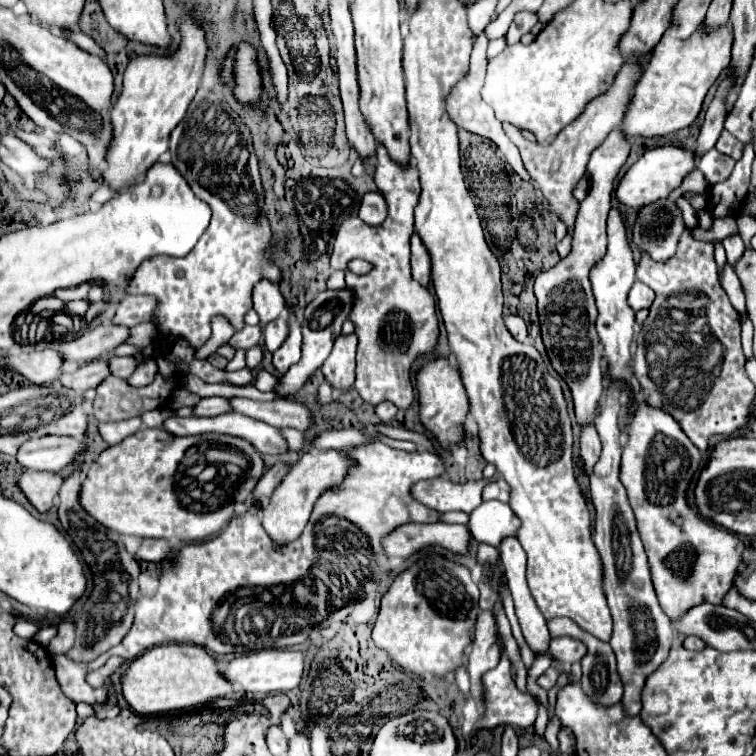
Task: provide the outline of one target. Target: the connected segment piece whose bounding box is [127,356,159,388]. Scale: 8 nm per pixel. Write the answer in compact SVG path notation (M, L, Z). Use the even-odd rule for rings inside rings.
M151 356L151 358L145 358L141 364L139 364L139 370L135 370L135 374L131 374L131 378L127 378L127 384L129 386L135 386L135 388L141 388L141 386L147 386L155 380L155 374L157 374L157 360Z

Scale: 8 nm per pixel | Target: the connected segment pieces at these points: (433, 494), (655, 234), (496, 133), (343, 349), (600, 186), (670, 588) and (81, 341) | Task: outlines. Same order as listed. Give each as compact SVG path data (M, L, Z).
M445 478L435 480L419 480L415 486L411 486L411 496L423 506L439 512L449 510L461 510L471 514L475 506L481 502L481 490L489 480L479 482L465 482L465 484L453 484Z
M667 196L637 212L631 230L631 244L639 252L649 254L655 262L665 262L675 254L683 230L683 212L679 210L677 200Z
M480 33L477 36L471 52L471 66L469 66L469 76L467 76L467 80L457 82L457 84L451 88L451 94L447 96L447 102L445 102L447 114L449 114L449 118L457 124L457 128L463 128L463 130L467 130L467 132L471 132L471 134L477 134L477 136L483 136L483 138L491 140L491 142L501 150L501 154L505 156L505 160L511 164L511 168L513 168L525 182L529 182L529 184L535 186L535 182L531 182L531 176L525 172L525 166L523 166L523 160L521 160L521 156L519 156L517 146L507 138L505 130L503 130L501 122L495 118L491 106L489 106L489 104L481 98L481 94L479 94L479 92L481 92L481 86L483 86L483 80L485 80L485 68L487 68L486 50L488 44L489 40L487 37L484 33Z
M337 336L329 358L325 360L321 372L325 380L341 392L347 392L355 382L355 348L357 336Z
M613 130L605 142L593 150L589 160L589 176L591 176L591 190L587 198L579 206L579 214L575 220L573 244L571 252L559 260L557 266L541 272L535 278L535 296L539 302L539 322L541 322L541 338L551 360L553 370L567 382L573 404L575 404L575 418L581 428L593 424L595 414L599 414L599 404L603 398L603 370L601 370L601 344L595 332L595 318L597 306L591 294L591 280L589 270L595 266L599 258L607 252L607 236L605 236L605 220L609 212L613 180L627 160L629 142L623 138L619 130Z
M627 398L627 402L633 402L633 400L637 402L637 406L633 414L629 416L629 440L621 458L621 482L627 488L627 496L637 518L637 530L641 534L641 540L647 552L651 578L653 578L659 604L663 612L675 620L685 610L701 602L719 604L723 600L723 596L729 592L733 578L741 566L745 544L733 532L711 524L701 514L697 514L693 506L687 504L685 490L689 488L693 474L699 470L701 452L683 434L675 418L661 408L647 406L639 398Z
M103 324L73 340L63 342L59 352L63 354L65 362L75 362L75 364L100 360L100 358L108 360L113 348L123 344L127 336L129 336L129 328L115 326L115 324Z

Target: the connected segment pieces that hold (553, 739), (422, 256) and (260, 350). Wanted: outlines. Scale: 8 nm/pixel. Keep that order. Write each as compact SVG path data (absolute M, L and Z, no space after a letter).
M553 716L553 718L549 720L549 724L547 724L545 738L547 738L549 746L551 746L551 748L555 748L555 750L557 750L557 732L559 732L559 728L561 728L561 722L557 720L557 716Z
M417 234L411 238L411 274L415 280L421 282L421 286L427 286L431 282L429 276L429 256Z
M259 342L259 344L253 346L253 348L249 348L249 350L247 350L247 368L251 368L251 370L259 368L261 362L263 362L263 356L265 356L265 346L263 346L263 342Z

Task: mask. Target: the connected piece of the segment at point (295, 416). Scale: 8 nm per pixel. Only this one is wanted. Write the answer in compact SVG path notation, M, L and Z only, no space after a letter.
M231 398L231 410L251 416L255 420L267 422L275 428L297 428L307 430L313 426L311 414L305 406L295 404L291 400L275 400L275 402L257 402L249 398Z

